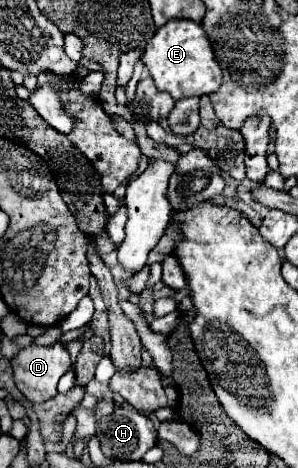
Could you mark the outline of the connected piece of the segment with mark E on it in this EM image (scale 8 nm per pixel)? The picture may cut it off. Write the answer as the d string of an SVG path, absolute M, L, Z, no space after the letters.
M171 20L163 24L147 42L143 64L155 80L155 86L161 92L169 92L175 100L211 94L221 86L221 68L215 62L209 38L205 36L203 26L193 20Z

